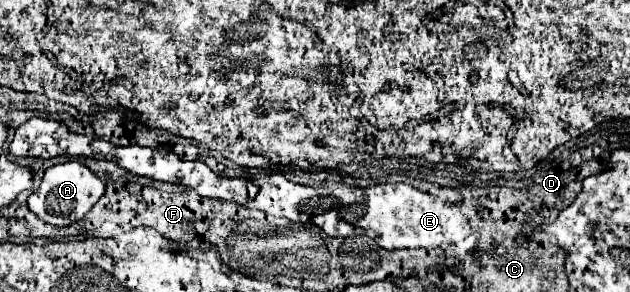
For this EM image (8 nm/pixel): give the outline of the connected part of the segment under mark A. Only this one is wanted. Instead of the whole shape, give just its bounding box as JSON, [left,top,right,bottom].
[28,159,106,227]

